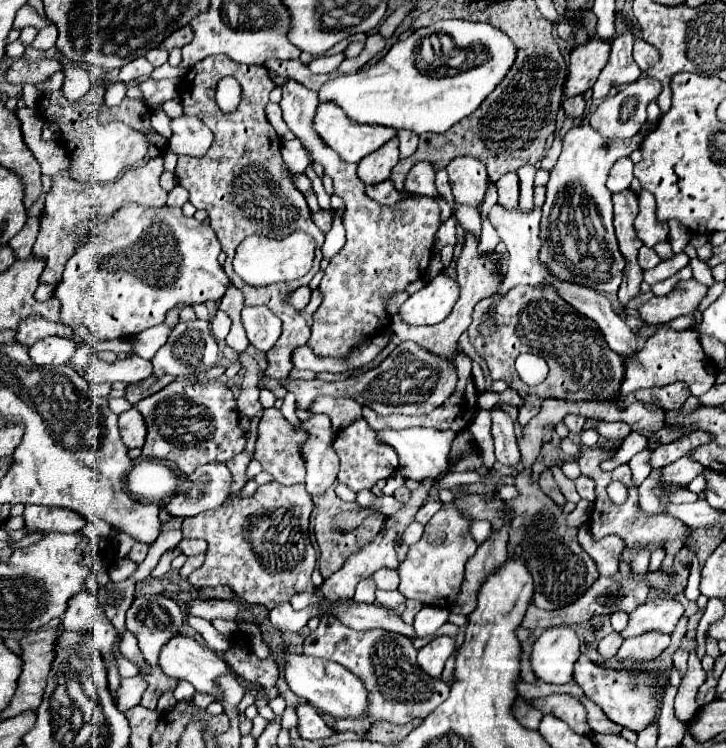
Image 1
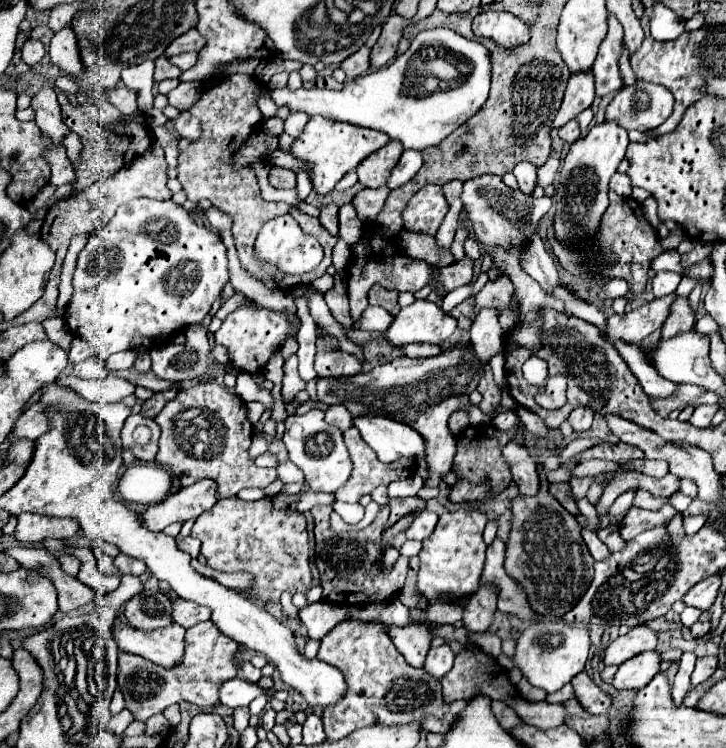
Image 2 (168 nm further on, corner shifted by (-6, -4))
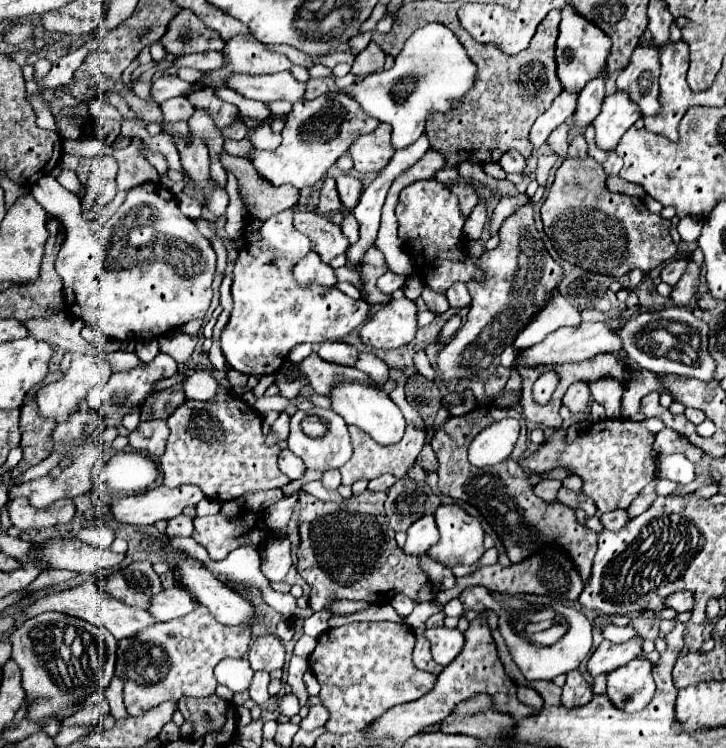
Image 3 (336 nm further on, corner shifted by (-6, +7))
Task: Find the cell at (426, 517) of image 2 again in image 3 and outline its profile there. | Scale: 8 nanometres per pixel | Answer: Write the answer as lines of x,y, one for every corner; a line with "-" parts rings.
422,516
422,520
414,522
408,528
408,538
402,550
412,556
422,556
430,552
430,548
438,542
438,538
440,534
434,524
434,516

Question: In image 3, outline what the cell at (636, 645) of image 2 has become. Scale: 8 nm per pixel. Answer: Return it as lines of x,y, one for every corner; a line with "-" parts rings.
634,638
634,640
618,644
618,646
602,640
602,644
594,650
594,654
590,656
590,660
586,664
588,674
590,676
610,674
616,668
634,660
638,656
638,652
642,652
642,640
640,638

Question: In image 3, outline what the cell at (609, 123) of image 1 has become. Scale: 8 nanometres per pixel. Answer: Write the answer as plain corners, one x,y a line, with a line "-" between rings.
638,46
632,52
630,64
620,72
616,84
618,90
630,92
632,100
642,108
644,116
654,116
658,112
658,76
660,76
660,56
656,48

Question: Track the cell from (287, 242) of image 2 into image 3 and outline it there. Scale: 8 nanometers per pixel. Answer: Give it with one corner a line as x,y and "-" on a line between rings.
284,210
272,216
270,220
266,220
260,230
260,240
240,250
236,266
234,266
234,282
232,282
234,308
232,308
228,324
222,330
220,348
226,362
234,370
248,376
276,374
296,344
302,344
302,342
318,344
328,340
330,342
340,340
348,336
354,328
362,326
368,318
370,304
366,300
352,300
346,294
342,294
336,286
320,286
316,282
302,286
294,278
292,268
310,252
310,238
294,228
292,216
294,216
292,210

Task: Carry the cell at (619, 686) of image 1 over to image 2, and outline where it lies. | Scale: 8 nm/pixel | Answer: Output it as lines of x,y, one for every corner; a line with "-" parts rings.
582,671
572,679
576,699
590,711
592,715
608,715
612,709
612,697
606,695
594,681
592,677

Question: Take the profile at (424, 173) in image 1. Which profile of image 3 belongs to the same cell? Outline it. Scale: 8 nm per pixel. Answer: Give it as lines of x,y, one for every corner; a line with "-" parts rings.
418,180
406,186
400,192
400,200
396,206
398,218
398,236
404,248
410,252
416,268
420,270
424,284
438,294
446,294
446,290
454,282
484,282
486,276
478,262
466,252
464,242
464,222
466,216
460,210
458,198
438,180

